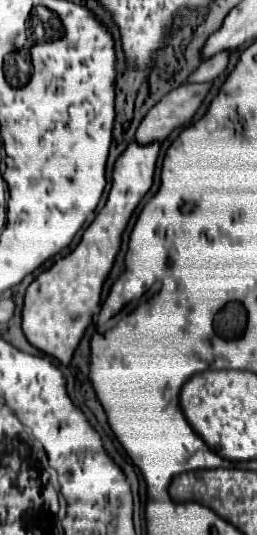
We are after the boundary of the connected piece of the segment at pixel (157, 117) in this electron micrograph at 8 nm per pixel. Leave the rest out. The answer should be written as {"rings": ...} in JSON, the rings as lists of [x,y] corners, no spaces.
{"rings":[[[210,83],[180,85],[168,95],[164,95],[142,119],[136,131],[136,143],[138,145],[150,145],[156,141],[162,143],[174,129],[188,123],[196,115],[208,89]]]}

